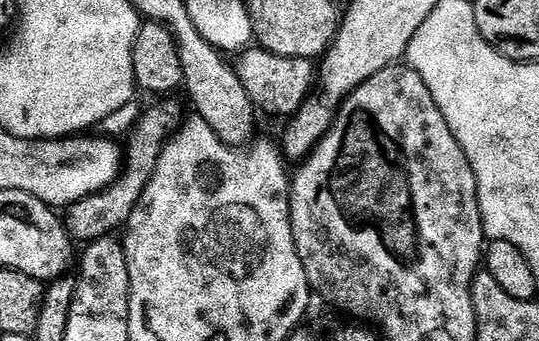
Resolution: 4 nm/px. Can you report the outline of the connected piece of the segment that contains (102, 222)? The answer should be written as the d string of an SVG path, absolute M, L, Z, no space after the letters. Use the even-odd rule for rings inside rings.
M167 96L156 101L159 102L156 106L149 107L140 116L139 123L132 128L131 135L127 138L127 152L125 148L125 157L122 159L118 177L105 189L98 190L96 194L91 194L88 198L66 207L65 225L68 234L76 243L90 244L99 238L114 235L126 227L127 221L131 219L131 213L142 203L143 193L155 174L164 148L185 121L182 104L174 102L173 99L174 97Z

